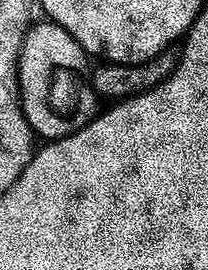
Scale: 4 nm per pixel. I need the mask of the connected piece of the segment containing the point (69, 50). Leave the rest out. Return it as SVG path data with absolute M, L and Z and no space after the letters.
M39 22L26 33L22 56L18 60L18 94L22 97L22 109L28 118L31 128L39 137L47 141L58 139L59 136L67 136L76 130L80 130L89 120L99 115L100 97L94 91L93 83L82 75L86 72L86 64L82 59L87 59L88 53L64 30L64 26L53 22Z

